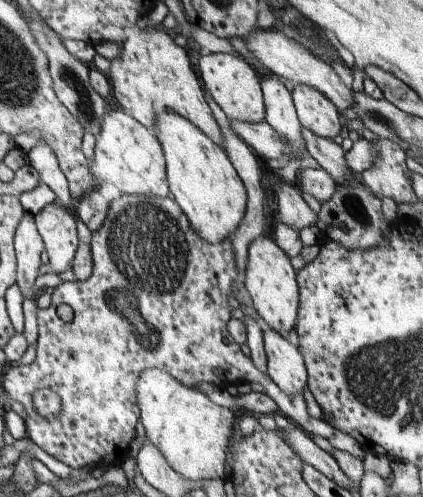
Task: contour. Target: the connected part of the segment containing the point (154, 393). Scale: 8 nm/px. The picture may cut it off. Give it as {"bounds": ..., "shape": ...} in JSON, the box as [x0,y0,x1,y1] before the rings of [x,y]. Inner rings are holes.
{"bounds":[137,369,238,480],"shape":[[[146,369],[137,389],[146,436],[161,451],[169,467],[186,480],[224,479],[225,457],[232,448],[229,441],[231,431],[237,426],[238,414],[217,405],[197,388],[183,385],[162,369]]]}

